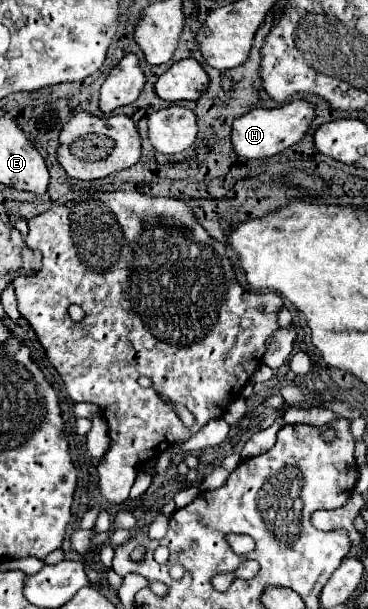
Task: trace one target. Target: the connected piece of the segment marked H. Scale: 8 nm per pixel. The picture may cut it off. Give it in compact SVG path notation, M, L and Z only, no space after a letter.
M304 99L290 101L276 109L252 109L234 121L230 139L232 139L236 153L246 159L272 157L272 155L296 145L306 135L306 131L310 129L314 119L316 119L316 107Z

